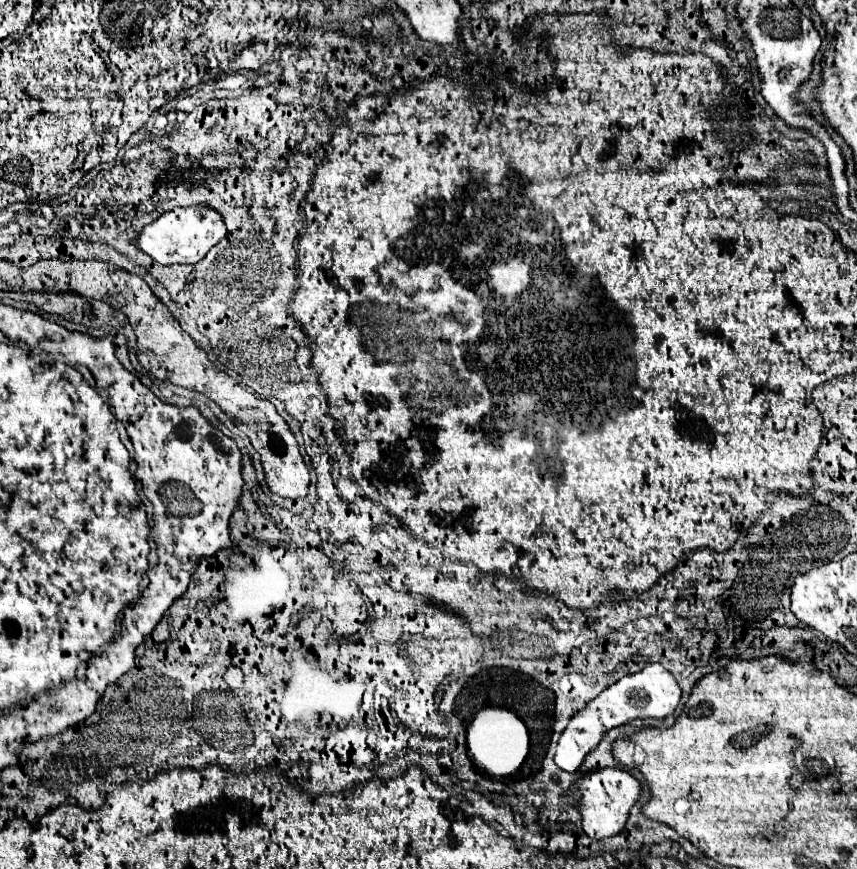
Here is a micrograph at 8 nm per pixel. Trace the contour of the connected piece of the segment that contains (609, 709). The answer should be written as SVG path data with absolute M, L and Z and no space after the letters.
M648 663L642 671L638 671L636 675L626 675L622 677L618 683L614 683L612 687L608 687L606 691L602 691L594 701L590 701L590 705L576 713L566 731L562 733L560 741L558 741L558 749L554 755L554 761L560 769L564 771L578 771L586 759L586 755L590 751L596 749L596 745L602 741L602 737L620 725L628 725L634 719L658 719L662 721L666 715L670 715L682 697L682 687L676 683L674 675L670 671L666 671L660 663Z

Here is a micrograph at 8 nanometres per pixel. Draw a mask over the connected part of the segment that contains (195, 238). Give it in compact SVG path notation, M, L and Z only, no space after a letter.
M176 207L172 211L162 213L156 221L146 225L132 241L134 245L150 255L160 265L174 265L174 263L198 263L206 257L210 247L214 247L220 239L224 239L228 231L224 229L224 221L218 211L210 207Z

